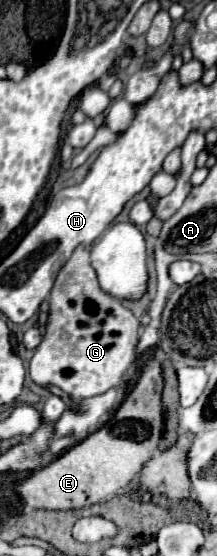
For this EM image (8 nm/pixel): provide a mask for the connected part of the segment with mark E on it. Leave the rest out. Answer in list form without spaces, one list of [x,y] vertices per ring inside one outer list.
[[[145,366],[135,388],[103,428],[65,450],[51,464],[35,470],[17,488],[23,504],[47,510],[85,510],[91,504],[123,494],[127,484],[141,472],[143,464],[153,458],[163,436],[161,390],[161,366]]]

